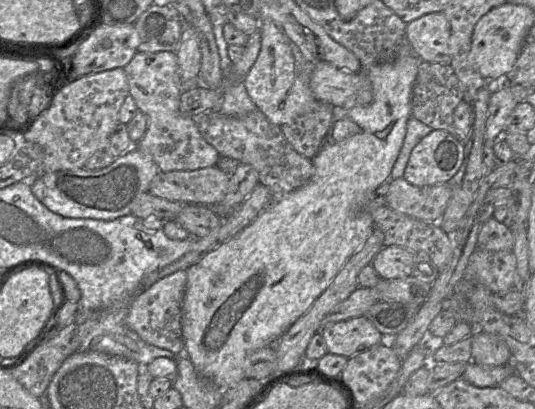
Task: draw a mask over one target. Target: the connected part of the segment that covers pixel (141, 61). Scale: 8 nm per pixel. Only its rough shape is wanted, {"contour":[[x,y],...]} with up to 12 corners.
{"contour":[[137,52],[124,72],[148,118],[136,147],[159,171],[220,155],[180,111],[176,52]]}

